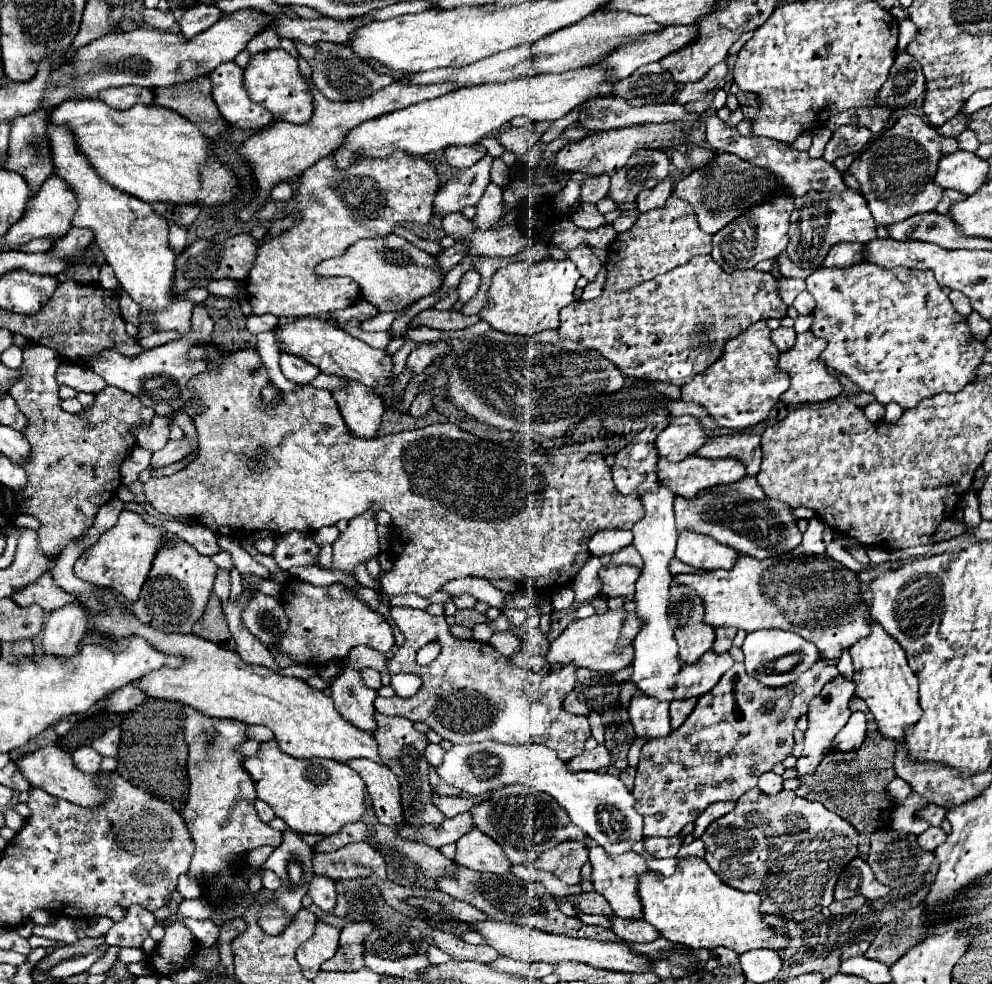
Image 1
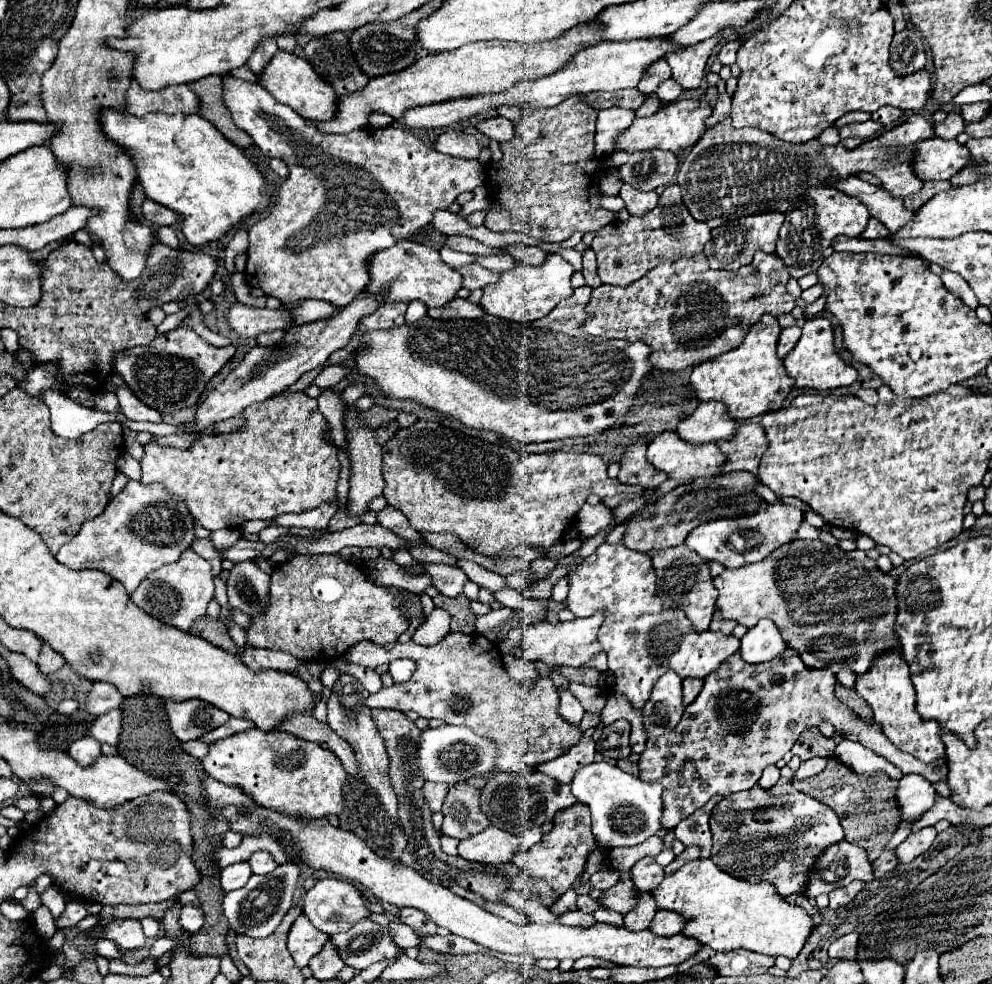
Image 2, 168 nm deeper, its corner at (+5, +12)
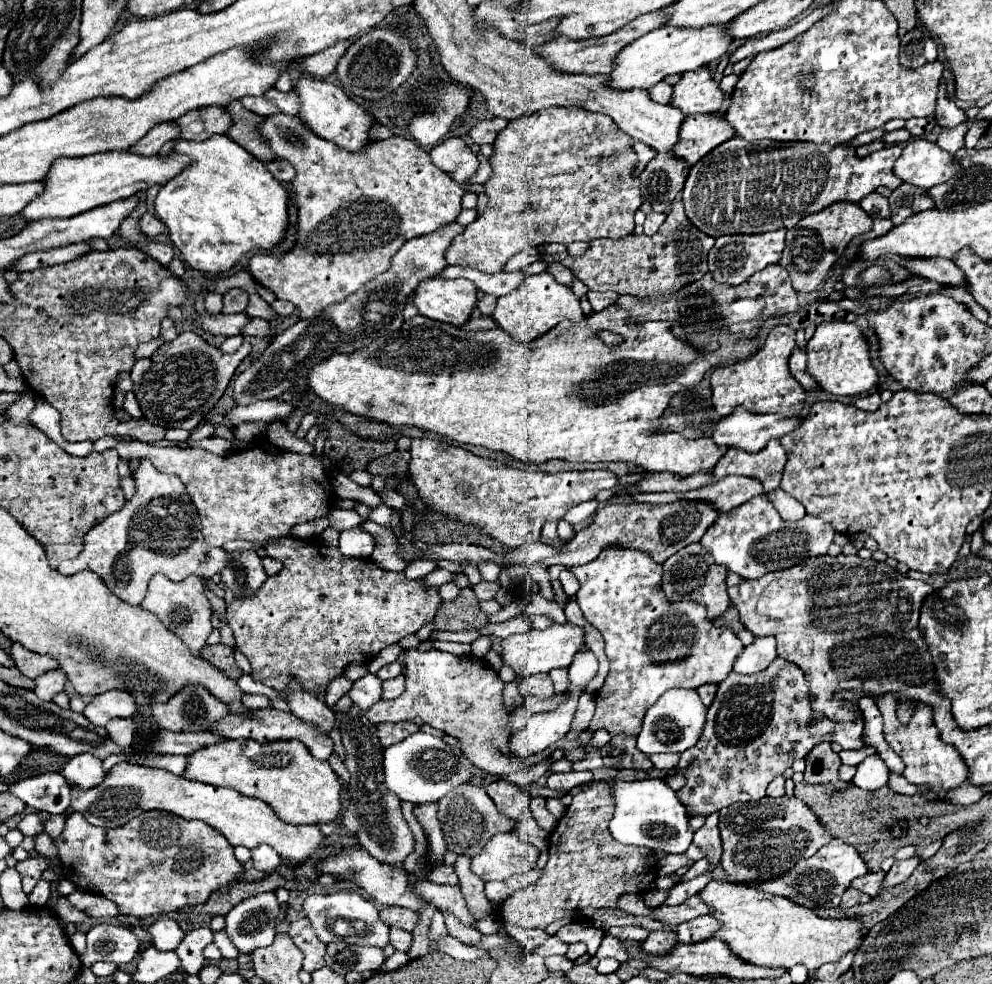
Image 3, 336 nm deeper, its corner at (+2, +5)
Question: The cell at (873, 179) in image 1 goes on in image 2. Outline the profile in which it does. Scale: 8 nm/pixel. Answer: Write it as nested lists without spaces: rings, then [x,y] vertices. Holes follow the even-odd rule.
[[[911,115],[903,125],[861,143],[857,149],[845,149],[841,143],[835,147],[821,145],[817,139],[807,141],[805,145],[791,145],[761,129],[735,129],[731,119],[725,119],[707,129],[703,139],[691,149],[679,165],[677,183],[689,213],[697,221],[704,221],[710,229],[736,217],[757,215],[763,211],[783,213],[809,187],[823,185],[827,179],[847,179],[863,171],[877,175],[883,181],[883,189],[905,199],[923,187],[923,181],[913,173],[911,151],[917,139],[933,135],[935,131],[925,117]]]

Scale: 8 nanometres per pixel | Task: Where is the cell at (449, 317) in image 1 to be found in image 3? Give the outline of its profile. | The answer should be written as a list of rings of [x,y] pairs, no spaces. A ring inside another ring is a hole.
[[[474,308],[468,322],[462,328],[464,330],[488,330],[488,328],[494,328],[494,326],[496,326],[496,322],[494,322],[492,316],[484,316],[478,308]]]

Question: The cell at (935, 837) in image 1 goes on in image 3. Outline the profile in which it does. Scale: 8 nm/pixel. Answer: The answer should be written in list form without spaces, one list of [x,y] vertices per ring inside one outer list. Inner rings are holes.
[[[912,856],[908,860],[896,860],[894,866],[886,872],[886,880],[884,880],[884,888],[892,888],[900,882],[904,882],[920,864],[922,860],[918,856]]]

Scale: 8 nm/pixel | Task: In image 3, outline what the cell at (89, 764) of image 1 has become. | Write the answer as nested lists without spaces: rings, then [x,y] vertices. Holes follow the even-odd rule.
[[[78,754],[70,758],[62,774],[70,782],[70,786],[94,788],[102,782],[104,768],[102,768],[102,760],[98,760],[94,754]]]

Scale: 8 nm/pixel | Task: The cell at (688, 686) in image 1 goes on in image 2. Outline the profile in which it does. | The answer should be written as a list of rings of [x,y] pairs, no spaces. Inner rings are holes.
[[[603,543],[569,573],[567,603],[577,617],[591,617],[599,609],[605,613],[599,643],[609,657],[613,689],[635,709],[641,709],[647,703],[655,681],[667,671],[667,667],[683,679],[703,679],[717,671],[727,657],[739,651],[737,637],[713,631],[697,633],[687,619],[681,633],[677,633],[677,613],[681,611],[663,607],[661,599],[655,595],[655,567],[651,557],[627,549],[623,543]]]

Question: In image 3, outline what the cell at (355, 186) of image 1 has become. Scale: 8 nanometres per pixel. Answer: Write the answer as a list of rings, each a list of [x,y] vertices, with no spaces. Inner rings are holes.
[[[284,112],[266,116],[256,130],[272,148],[276,158],[290,162],[296,170],[292,186],[298,208],[298,232],[296,244],[288,252],[256,252],[248,268],[254,280],[272,290],[278,300],[288,300],[300,308],[304,320],[314,318],[320,310],[346,300],[366,282],[388,270],[392,256],[406,240],[432,234],[440,226],[454,222],[462,210],[462,196],[468,192],[468,186],[472,186],[468,180],[456,182],[448,172],[436,168],[426,150],[422,150],[414,140],[402,136],[376,140],[362,150],[350,152],[316,136],[308,126],[298,122],[296,116]]]

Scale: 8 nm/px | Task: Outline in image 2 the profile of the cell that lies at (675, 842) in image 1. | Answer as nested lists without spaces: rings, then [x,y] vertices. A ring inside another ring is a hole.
[[[653,857],[641,859],[633,869],[631,869],[633,881],[641,891],[653,891],[653,887],[659,887],[659,883],[665,879],[665,871],[661,865],[655,863]]]

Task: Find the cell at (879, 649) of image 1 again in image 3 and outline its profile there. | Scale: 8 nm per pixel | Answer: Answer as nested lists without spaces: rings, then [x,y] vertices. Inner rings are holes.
[[[888,692],[888,694],[882,694],[876,698],[876,706],[880,708],[882,718],[884,718],[884,738],[890,744],[890,748],[902,758],[902,762],[906,766],[904,778],[910,784],[930,788],[932,798],[940,800],[940,798],[944,798],[944,794],[950,788],[956,788],[966,780],[966,776],[968,776],[966,764],[960,760],[960,754],[958,754],[958,750],[954,750],[954,746],[944,744],[940,740],[938,728],[934,726],[934,720],[932,720],[932,708],[930,706],[924,706],[922,702],[914,702],[914,714],[912,714],[910,722],[902,724],[898,720],[898,714],[896,714],[898,704],[900,704],[898,694]]]

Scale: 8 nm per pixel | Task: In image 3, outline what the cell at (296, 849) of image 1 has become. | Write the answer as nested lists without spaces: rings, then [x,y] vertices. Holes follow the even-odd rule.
[[[262,892],[236,904],[226,914],[226,932],[238,952],[250,954],[256,948],[270,946],[276,936],[276,916],[280,910],[274,892]]]

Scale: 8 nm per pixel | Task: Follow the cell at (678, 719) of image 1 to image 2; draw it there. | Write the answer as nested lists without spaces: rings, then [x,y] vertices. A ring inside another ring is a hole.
[[[683,679],[683,703],[691,705],[703,687],[703,679]]]

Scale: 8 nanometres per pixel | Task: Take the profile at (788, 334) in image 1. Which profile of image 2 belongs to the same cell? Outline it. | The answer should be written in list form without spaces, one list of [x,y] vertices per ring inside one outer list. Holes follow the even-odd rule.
[[[795,325],[795,327],[787,327],[787,329],[783,329],[781,331],[781,337],[779,337],[779,357],[783,359],[793,347],[795,347],[795,343],[799,341],[799,337],[801,337],[801,329]]]

